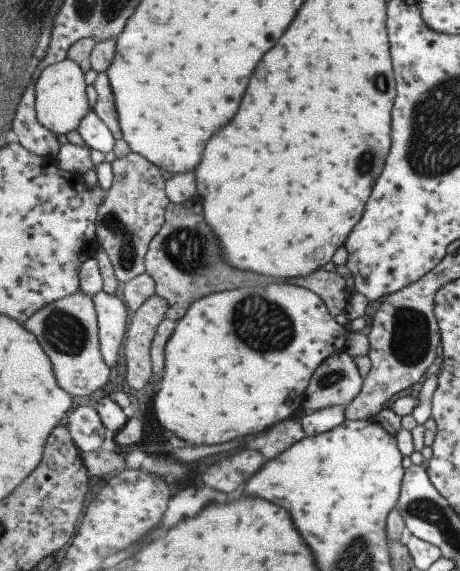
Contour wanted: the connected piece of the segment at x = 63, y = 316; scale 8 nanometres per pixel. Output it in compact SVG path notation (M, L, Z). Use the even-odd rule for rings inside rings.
M82 291L40 309L25 327L34 333L52 361L58 385L73 395L92 395L110 381L109 365L100 351L100 327L94 299Z

